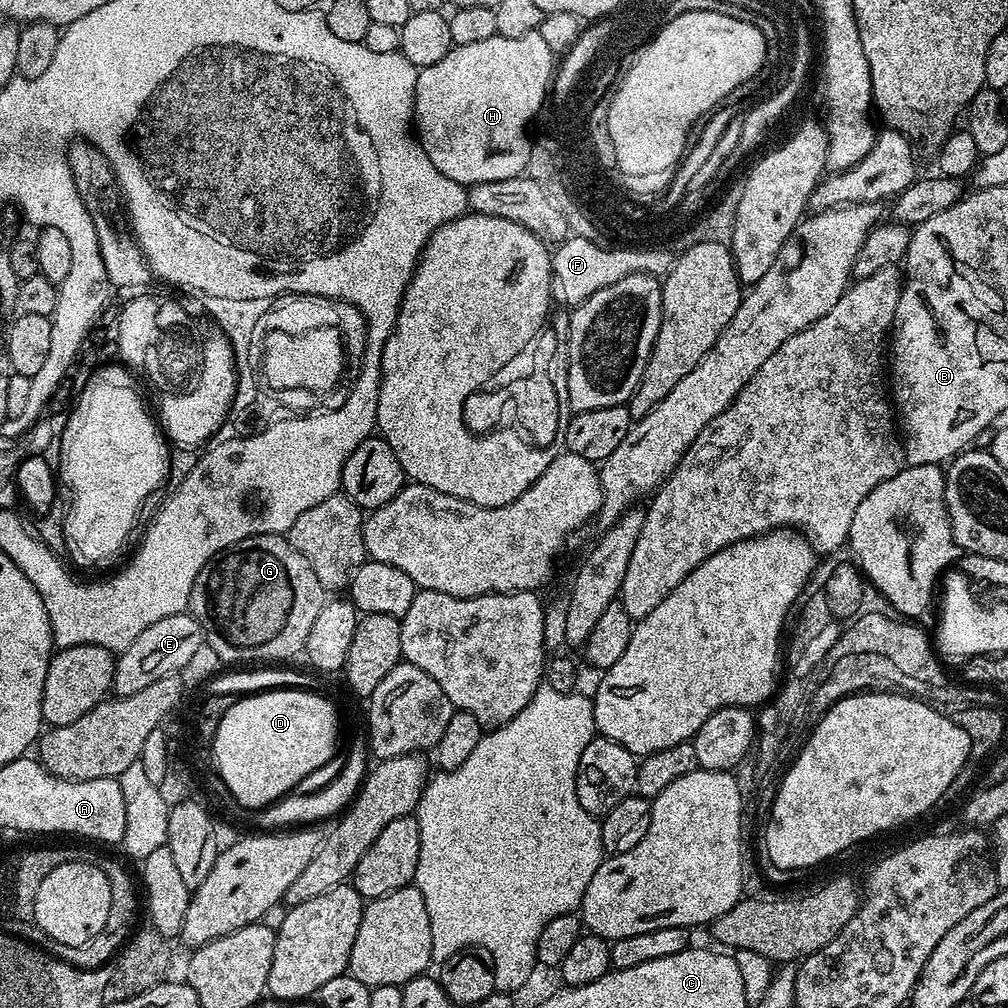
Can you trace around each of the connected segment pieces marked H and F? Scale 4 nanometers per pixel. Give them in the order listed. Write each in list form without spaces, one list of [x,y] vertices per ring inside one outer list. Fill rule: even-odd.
[[[539,31],[531,32],[518,38],[506,38],[505,36],[495,36],[486,38],[486,42],[473,42],[471,46],[453,46],[442,58],[442,62],[434,62],[434,66],[426,66],[419,69],[416,74],[416,103],[414,105],[414,128],[418,133],[421,146],[426,150],[430,162],[446,174],[446,178],[454,178],[454,182],[471,186],[478,182],[498,182],[506,178],[514,178],[521,175],[528,167],[528,159],[534,153],[534,140],[528,137],[528,123],[532,120],[532,115],[540,108],[540,103],[545,103],[550,92],[550,85],[554,80],[554,57],[550,46],[546,46],[546,41],[540,37]]]
[[[572,234],[559,241],[551,249],[552,257],[552,287],[556,289],[557,299],[567,306],[575,306],[586,302],[590,294],[598,294],[602,286],[614,286],[622,278],[630,274],[646,272],[649,276],[663,278],[668,275],[670,263],[667,255],[653,252],[650,248],[608,247],[595,245],[584,237]]]

